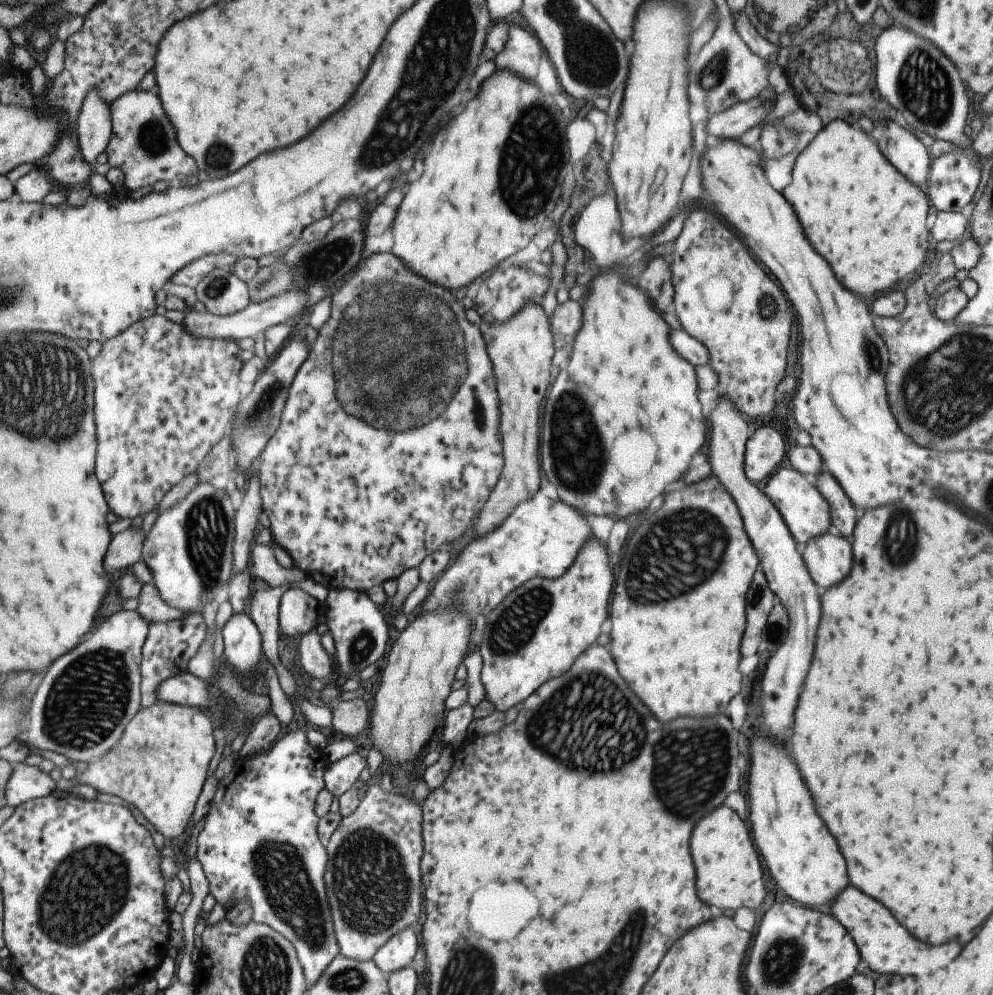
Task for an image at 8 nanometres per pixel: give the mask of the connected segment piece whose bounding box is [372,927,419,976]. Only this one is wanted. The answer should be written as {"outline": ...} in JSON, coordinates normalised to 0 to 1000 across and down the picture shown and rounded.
{"outline":[[[412,932],[392,942],[375,961],[378,971],[388,981],[394,976],[409,972],[420,957],[420,939]]]}

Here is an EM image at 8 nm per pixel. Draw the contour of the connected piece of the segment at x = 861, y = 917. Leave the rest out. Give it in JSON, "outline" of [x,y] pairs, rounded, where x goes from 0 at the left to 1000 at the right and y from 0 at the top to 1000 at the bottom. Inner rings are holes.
{"outline":[[[853,890],[845,897],[845,903],[834,909],[837,921],[849,931],[859,944],[863,952],[866,965],[885,979],[919,980],[940,979],[948,973],[952,973],[954,967],[958,967],[966,959],[964,947],[954,947],[948,951],[936,951],[925,945],[921,945],[895,917],[891,911],[887,911],[877,901],[865,896],[859,890]]]}

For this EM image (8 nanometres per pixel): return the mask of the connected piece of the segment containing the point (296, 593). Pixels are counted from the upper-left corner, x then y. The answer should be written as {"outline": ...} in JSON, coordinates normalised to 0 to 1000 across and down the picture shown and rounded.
{"outline":[[[292,590],[282,599],[280,605],[280,630],[289,639],[301,640],[325,624],[326,606],[321,606],[300,590]]]}

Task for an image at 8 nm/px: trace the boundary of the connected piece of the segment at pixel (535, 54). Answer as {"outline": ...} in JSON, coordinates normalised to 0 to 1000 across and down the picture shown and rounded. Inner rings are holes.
{"outline":[[[515,24],[507,48],[498,55],[497,65],[501,69],[513,69],[521,76],[538,82],[546,52],[544,48],[539,36],[527,30],[527,27]]]}

